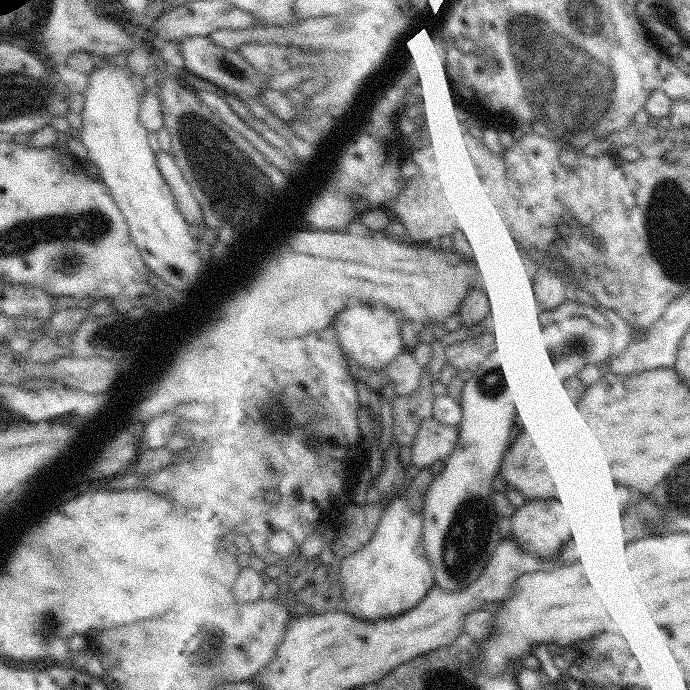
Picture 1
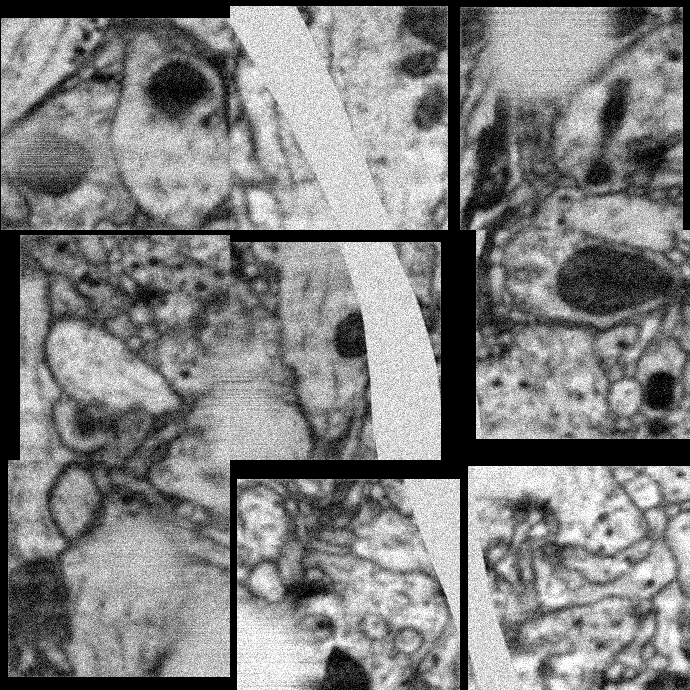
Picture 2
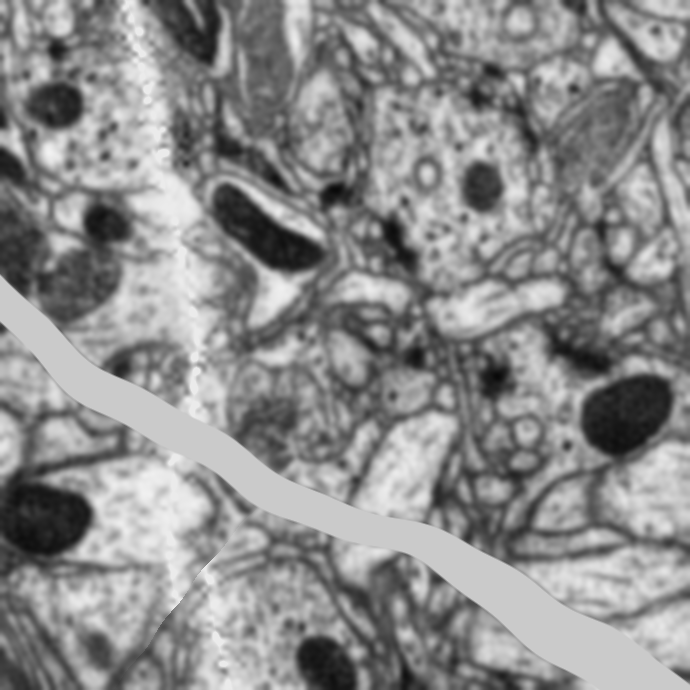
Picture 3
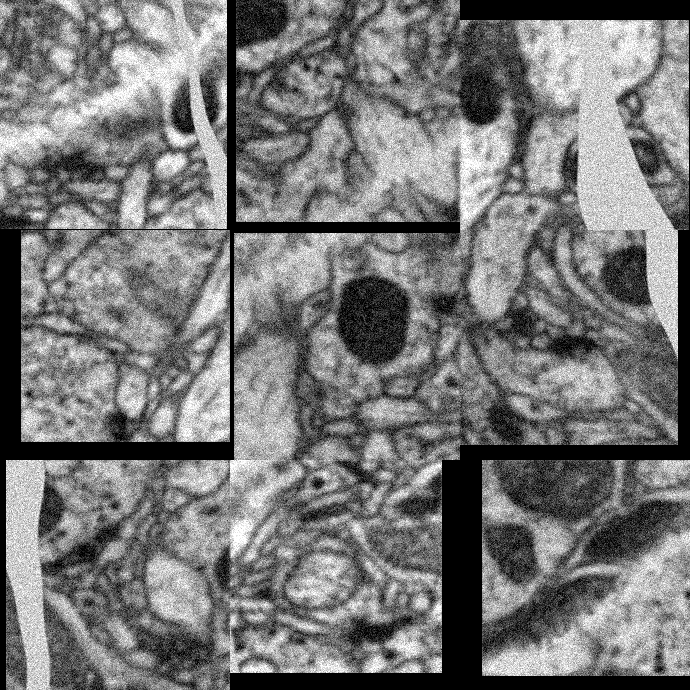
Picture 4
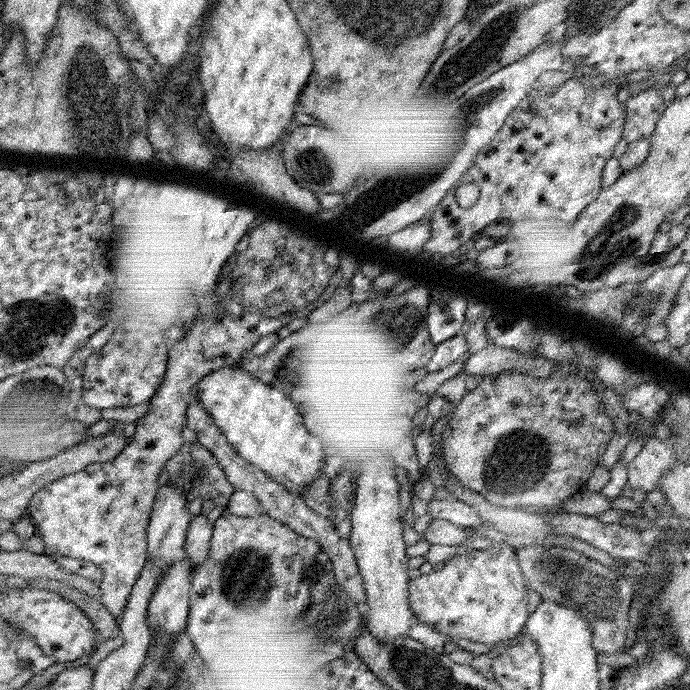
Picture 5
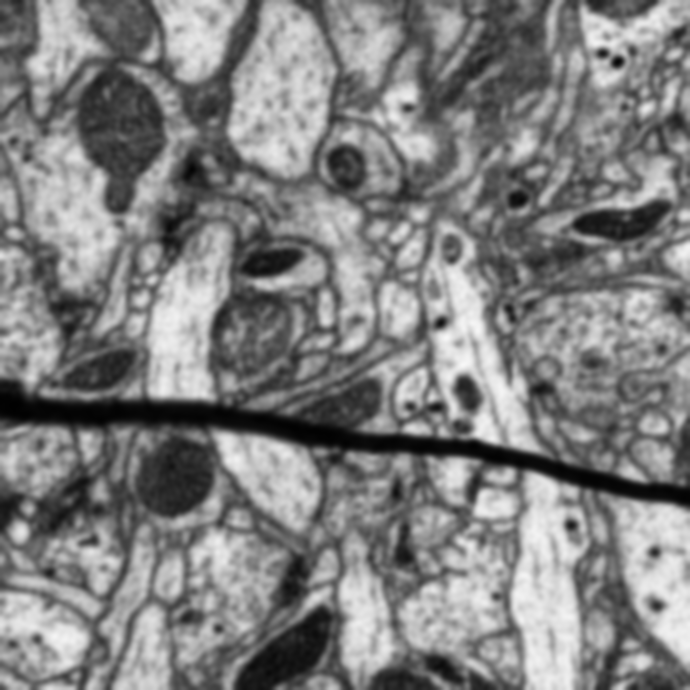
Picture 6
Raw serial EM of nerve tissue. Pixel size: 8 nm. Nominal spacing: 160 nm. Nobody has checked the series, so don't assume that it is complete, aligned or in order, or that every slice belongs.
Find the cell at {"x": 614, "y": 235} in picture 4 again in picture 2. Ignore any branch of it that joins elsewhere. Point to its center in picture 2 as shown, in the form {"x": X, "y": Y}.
{"x": 545, "y": 410}

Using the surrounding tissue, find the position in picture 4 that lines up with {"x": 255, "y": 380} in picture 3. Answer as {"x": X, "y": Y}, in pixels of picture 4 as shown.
{"x": 63, "y": 32}

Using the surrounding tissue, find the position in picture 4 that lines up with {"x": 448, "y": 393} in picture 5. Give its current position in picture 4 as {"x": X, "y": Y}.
{"x": 160, "y": 202}

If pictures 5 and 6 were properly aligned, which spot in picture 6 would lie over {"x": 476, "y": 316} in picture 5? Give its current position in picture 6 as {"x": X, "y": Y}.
{"x": 443, "y": 393}

